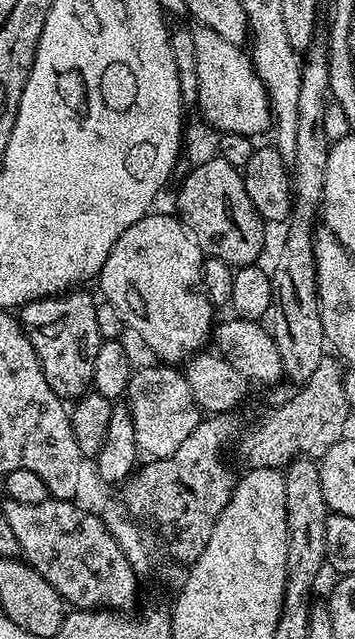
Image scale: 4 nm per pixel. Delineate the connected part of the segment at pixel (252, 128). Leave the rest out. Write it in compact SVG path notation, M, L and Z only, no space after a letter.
M194 25L196 71L199 74L196 109L209 126L221 134L242 134L248 138L258 136L273 125L273 109L269 107L269 94L255 68L252 57L242 47L223 40L211 28Z

